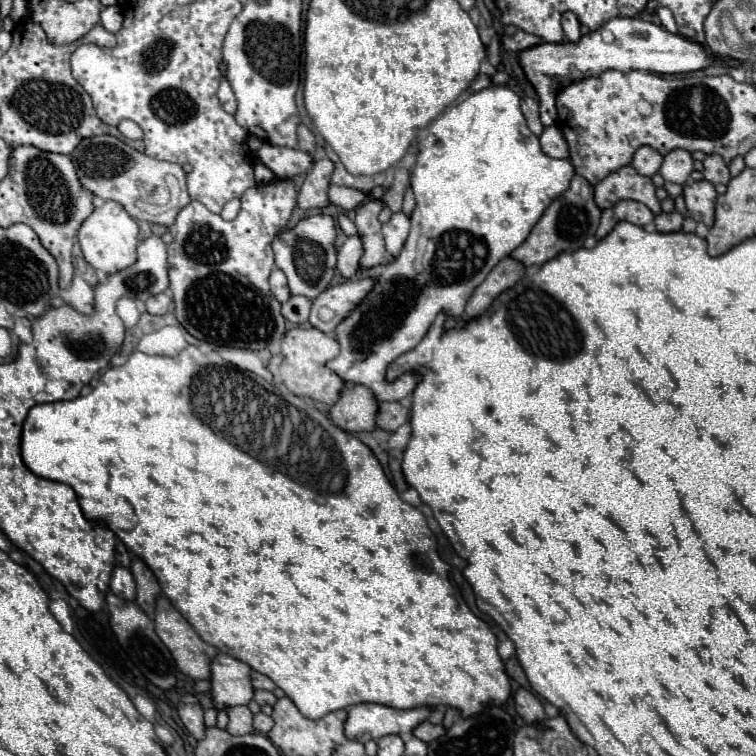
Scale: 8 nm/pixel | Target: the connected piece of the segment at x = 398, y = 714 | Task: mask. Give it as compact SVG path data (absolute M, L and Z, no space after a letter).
M360 703L350 707L346 719L346 737L366 743L370 739L378 741L380 737L392 733L410 733L416 725L426 721L430 707L416 707L408 711L392 709L378 703Z

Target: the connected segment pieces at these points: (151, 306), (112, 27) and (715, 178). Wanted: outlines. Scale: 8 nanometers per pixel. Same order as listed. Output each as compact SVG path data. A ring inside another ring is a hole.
M168 293L152 295L152 297L146 301L146 311L152 313L152 315L164 315L164 313L168 313L170 303L172 303L172 299L170 299Z
M116 5L114 7L104 7L100 17L102 17L102 27L106 31L110 31L110 33L118 33L120 31L120 27L122 27L120 7L116 7Z
M708 155L704 159L704 171L702 173L704 173L704 179L712 185L718 185L718 183L728 185L728 181L730 181L728 167L722 161L722 157L718 157L718 155Z

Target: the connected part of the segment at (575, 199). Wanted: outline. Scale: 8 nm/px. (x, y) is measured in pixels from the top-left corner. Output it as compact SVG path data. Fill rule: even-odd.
M576 175L572 179L570 189L550 203L550 207L544 211L540 221L530 231L528 239L520 247L516 247L510 253L510 257L520 261L524 267L532 267L532 265L542 265L542 263L554 259L554 255L560 255L562 251L582 249L584 247L584 239L596 235L600 213L602 211L594 203L594 189L592 189L592 185Z

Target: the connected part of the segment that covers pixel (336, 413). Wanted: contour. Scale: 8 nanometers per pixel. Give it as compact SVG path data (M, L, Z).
M348 385L328 417L336 427L348 433L358 433L376 429L376 413L378 401L374 399L374 393L362 385Z

